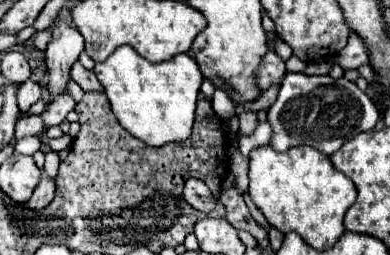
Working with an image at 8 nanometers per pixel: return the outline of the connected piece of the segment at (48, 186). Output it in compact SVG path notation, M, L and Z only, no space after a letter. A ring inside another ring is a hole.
M42 168L40 172L42 172L42 180L40 180L40 184L36 186L32 198L26 202L26 206L32 208L32 210L44 208L44 206L50 204L50 200L54 198L54 180L48 178L48 174L44 172L44 168Z

